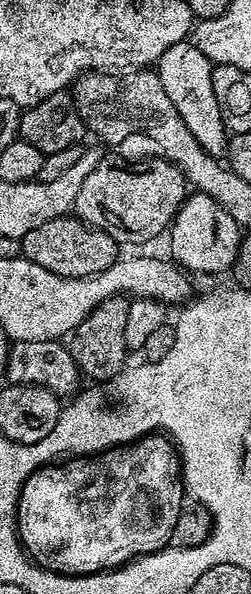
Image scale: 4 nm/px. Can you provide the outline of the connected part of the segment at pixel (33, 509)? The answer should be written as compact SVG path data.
M151 432L142 435L141 438L135 438L133 442L112 446L108 450L103 450L101 454L92 454L87 458L78 456L73 460L63 461L61 464L42 466L26 477L22 491L18 494L16 515L18 541L22 543L27 555L33 561L46 570L55 570L57 574L97 574L99 570L113 570L119 566L125 566L127 562L133 562L135 558L140 558L144 554L156 552L160 548L164 548L164 544L168 540L168 536L172 536L172 528L176 528L176 520L180 516L179 465L180 455L173 441L161 432Z

